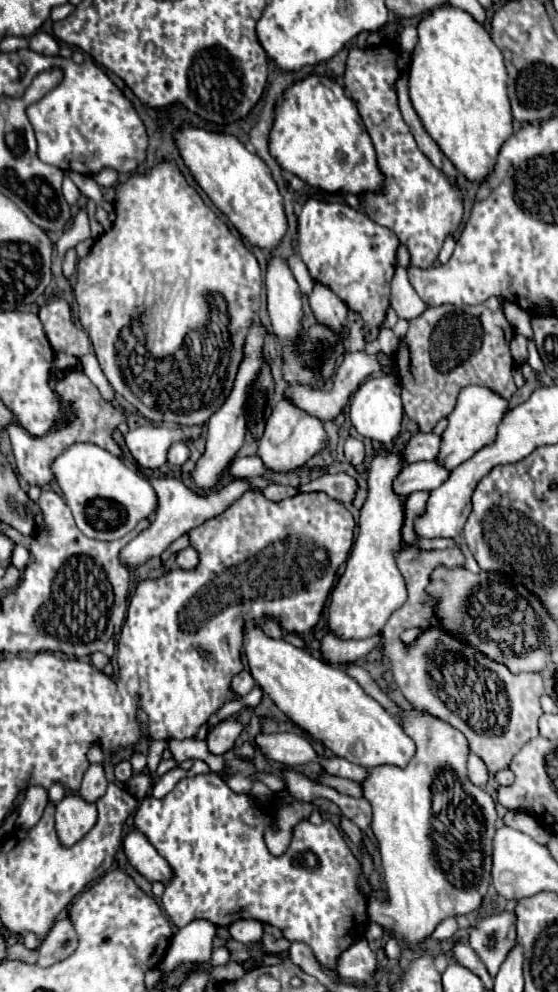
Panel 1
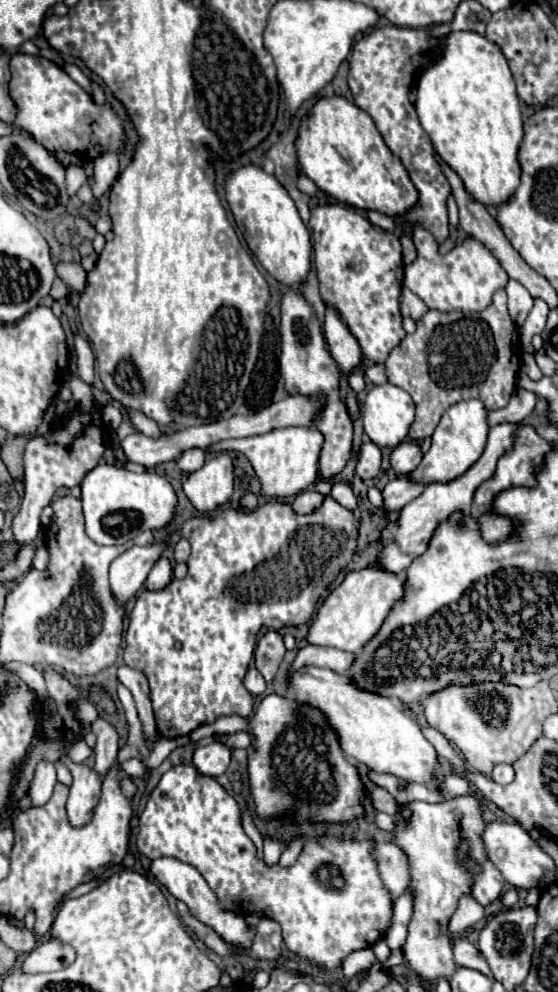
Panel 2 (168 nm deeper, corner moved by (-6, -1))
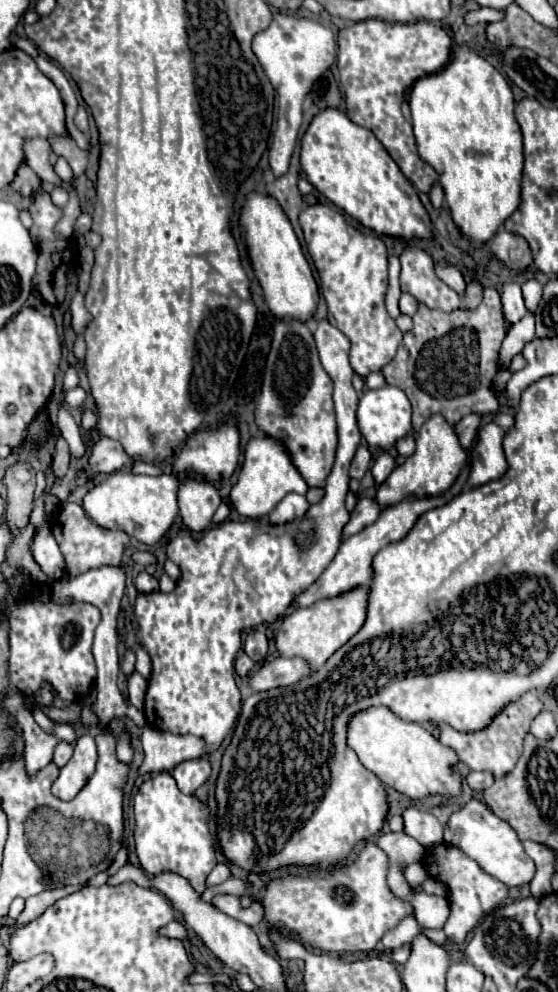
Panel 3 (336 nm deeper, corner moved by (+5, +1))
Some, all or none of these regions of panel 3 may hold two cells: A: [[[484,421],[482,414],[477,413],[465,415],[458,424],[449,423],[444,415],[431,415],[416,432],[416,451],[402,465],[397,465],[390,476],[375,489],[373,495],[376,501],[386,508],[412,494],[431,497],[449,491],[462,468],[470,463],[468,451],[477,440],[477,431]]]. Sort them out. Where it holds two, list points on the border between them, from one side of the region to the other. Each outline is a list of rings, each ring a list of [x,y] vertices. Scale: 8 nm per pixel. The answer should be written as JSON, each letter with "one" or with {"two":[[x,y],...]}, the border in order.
{"A":{"two":[[455,424],[459,442],[467,451]]}}

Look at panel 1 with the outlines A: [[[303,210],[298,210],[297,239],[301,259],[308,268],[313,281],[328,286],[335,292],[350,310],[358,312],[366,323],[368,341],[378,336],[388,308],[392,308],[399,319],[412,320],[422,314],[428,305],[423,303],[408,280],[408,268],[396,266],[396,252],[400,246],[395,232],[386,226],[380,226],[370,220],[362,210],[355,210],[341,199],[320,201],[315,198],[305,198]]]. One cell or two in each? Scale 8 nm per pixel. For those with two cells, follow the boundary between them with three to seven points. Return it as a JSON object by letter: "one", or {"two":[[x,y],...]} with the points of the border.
{"A":{"two":[[396,266],[389,285],[390,306]]}}

